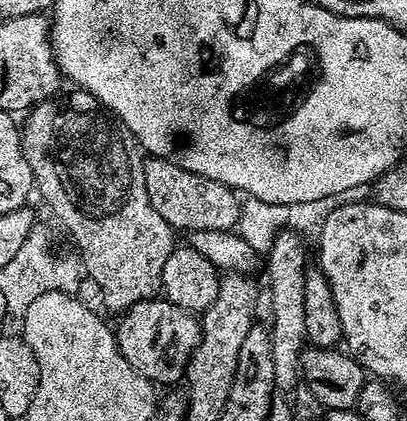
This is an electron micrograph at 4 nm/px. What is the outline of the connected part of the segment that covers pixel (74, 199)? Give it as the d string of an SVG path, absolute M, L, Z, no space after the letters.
M74 93L68 96L64 106L48 100L30 109L26 115L27 123L21 126L23 154L38 194L40 192L51 205L52 212L75 241L86 277L88 274L95 281L109 309L122 312L138 302L148 302L162 291L161 272L165 272L169 252L175 250L177 234L169 224L165 224L157 208L149 204L149 192L145 192L144 155L135 139L110 113L101 109L91 94Z

